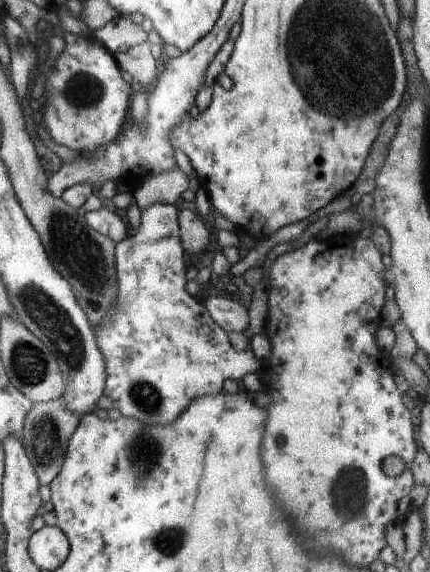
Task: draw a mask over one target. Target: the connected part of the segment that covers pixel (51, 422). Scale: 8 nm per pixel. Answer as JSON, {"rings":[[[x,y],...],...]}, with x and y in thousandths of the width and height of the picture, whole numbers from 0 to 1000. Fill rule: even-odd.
{"rings":[[[147,694],[112,703],[77,703],[72,708],[72,719],[63,722],[58,740],[53,740],[51,776],[81,827],[86,827],[93,848],[114,848],[142,823],[142,813],[156,795],[160,766],[179,750],[184,734],[174,722],[165,722],[151,712]]]}

